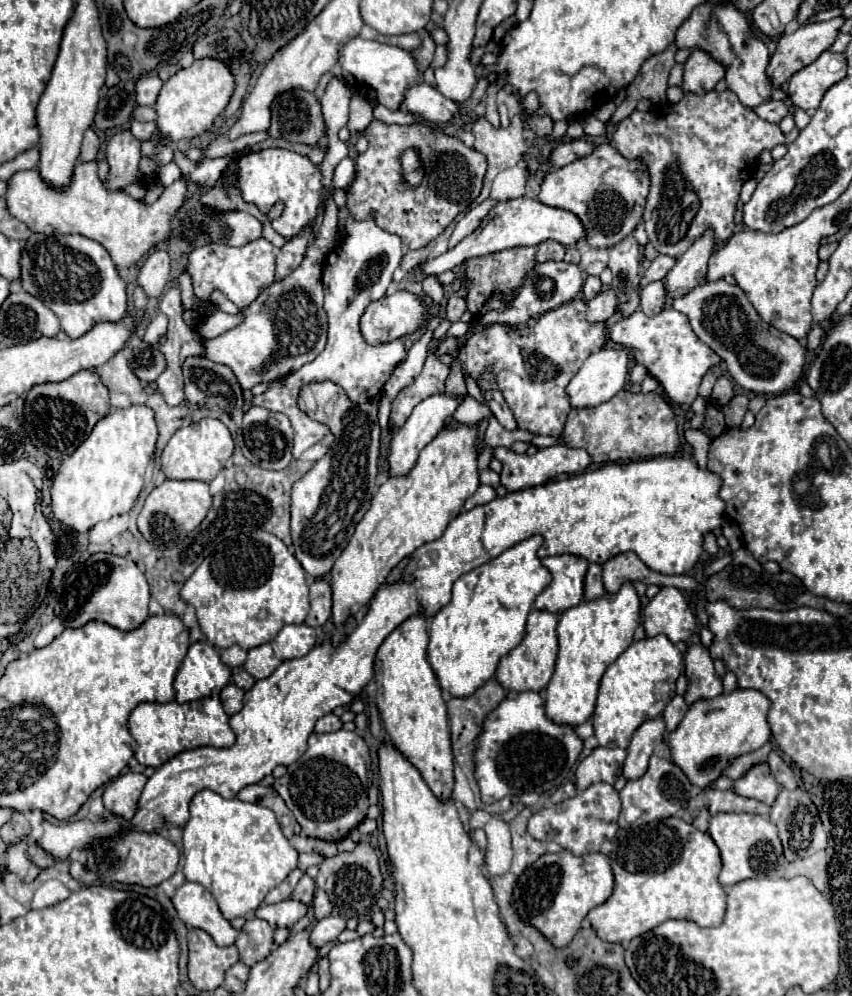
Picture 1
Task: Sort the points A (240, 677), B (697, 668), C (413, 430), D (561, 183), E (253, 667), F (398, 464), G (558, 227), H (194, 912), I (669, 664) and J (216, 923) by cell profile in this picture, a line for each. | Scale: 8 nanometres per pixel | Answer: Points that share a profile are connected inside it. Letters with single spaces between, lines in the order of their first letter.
A
B
C F
D
E
G
H J
I

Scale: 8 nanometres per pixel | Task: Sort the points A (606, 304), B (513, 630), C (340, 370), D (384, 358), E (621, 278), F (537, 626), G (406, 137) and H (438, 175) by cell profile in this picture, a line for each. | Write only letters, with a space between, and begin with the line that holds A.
A
B
C D
E
F
G H

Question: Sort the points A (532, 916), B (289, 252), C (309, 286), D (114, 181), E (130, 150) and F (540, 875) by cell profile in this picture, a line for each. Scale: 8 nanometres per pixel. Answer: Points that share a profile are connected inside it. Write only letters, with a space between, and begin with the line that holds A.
A F
B
C
D E

